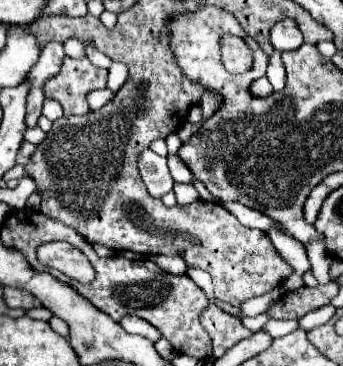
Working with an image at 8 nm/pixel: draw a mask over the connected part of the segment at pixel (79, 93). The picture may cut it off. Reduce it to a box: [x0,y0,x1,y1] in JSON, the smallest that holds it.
[45,57,107,115]

